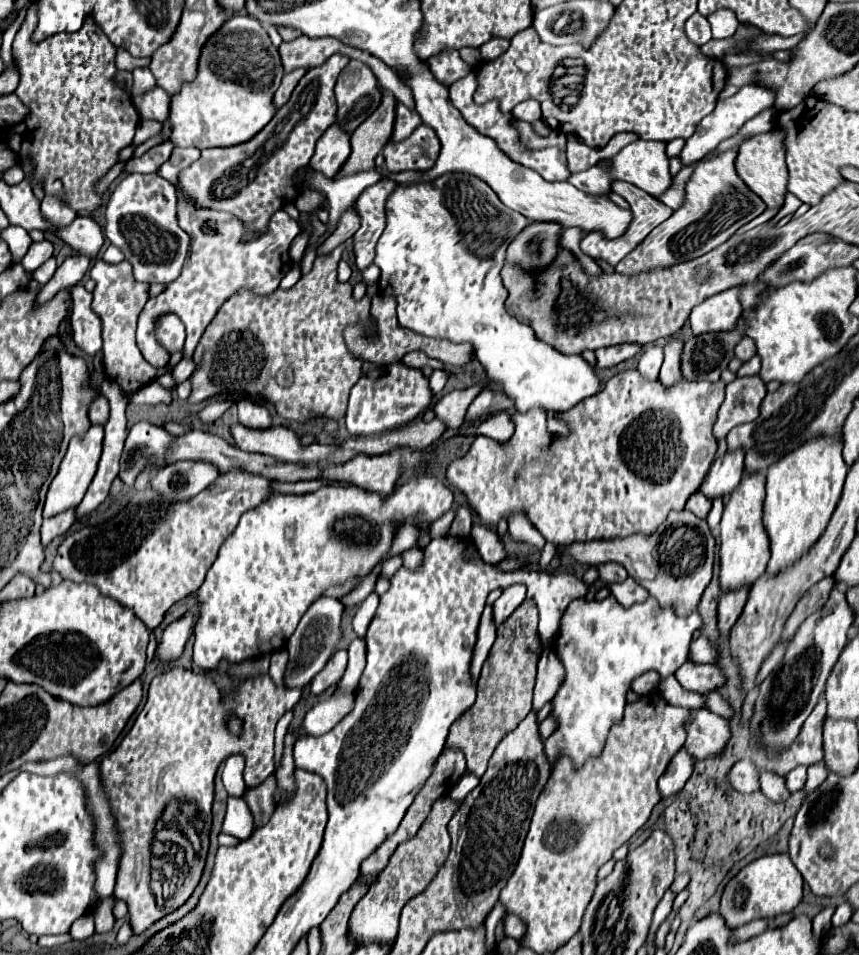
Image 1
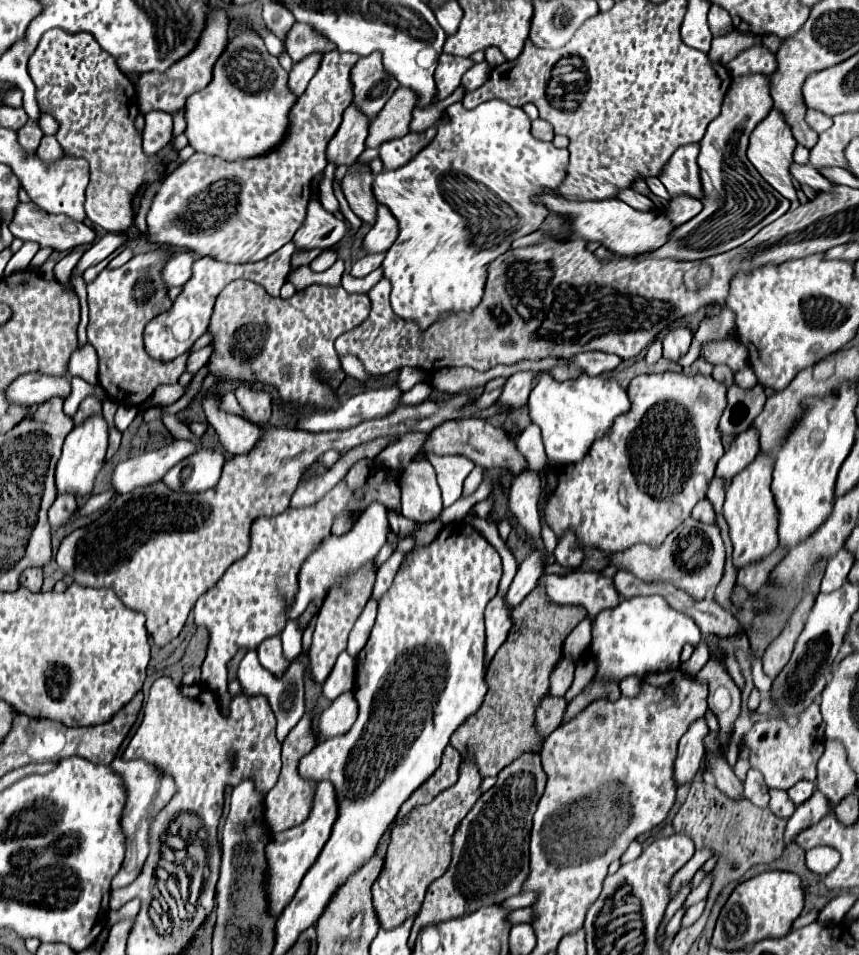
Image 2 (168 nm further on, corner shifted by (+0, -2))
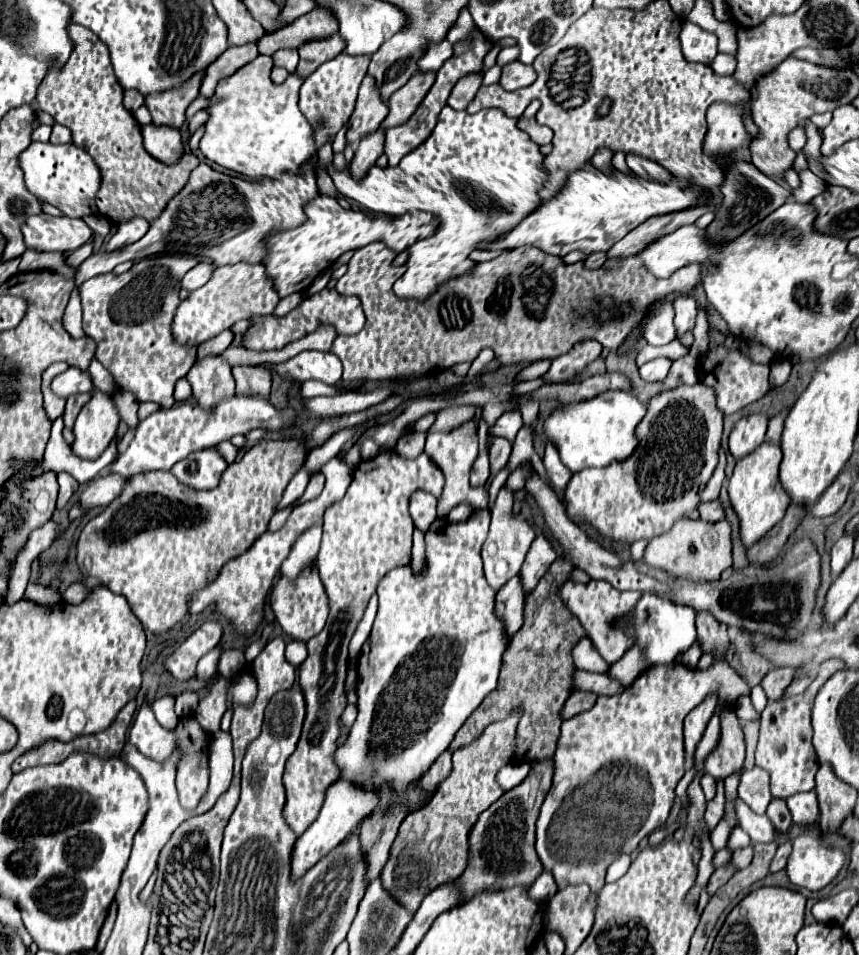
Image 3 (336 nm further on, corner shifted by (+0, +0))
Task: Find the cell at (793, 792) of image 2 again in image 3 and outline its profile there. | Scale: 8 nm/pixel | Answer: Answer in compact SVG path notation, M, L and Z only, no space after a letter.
M815 791L795 793L793 797L787 797L787 807L789 807L795 823L813 823L819 819L819 807L817 807Z

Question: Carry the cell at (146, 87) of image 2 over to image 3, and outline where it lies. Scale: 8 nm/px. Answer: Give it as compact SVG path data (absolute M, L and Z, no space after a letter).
M205 69L185 81L185 85L177 85L177 89L171 89L169 93L151 93L149 97L145 97L145 107L151 111L153 123L179 129L185 123L185 109L199 95L203 75Z

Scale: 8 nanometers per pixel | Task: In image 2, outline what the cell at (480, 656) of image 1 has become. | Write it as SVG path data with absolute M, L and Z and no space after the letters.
M495 595L487 609L485 609L485 627L487 627L487 661L493 659L497 647L505 641L509 629L511 629L511 611L505 605L503 595Z

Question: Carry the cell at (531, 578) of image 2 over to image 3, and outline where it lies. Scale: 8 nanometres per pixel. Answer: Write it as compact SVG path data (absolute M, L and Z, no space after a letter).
M537 535L529 553L527 553L527 557L525 557L525 563L519 571L521 585L523 585L525 593L531 593L535 589L535 585L545 575L545 571L555 561L555 557L557 555L555 555L555 549L551 547L551 543L543 535Z

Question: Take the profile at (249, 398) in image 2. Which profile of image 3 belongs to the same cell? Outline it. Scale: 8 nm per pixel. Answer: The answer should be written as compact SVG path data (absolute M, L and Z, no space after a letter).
M237 365L237 367L233 367L233 377L237 383L235 393L257 395L261 399L269 399L271 373L267 369L251 367L251 365Z

